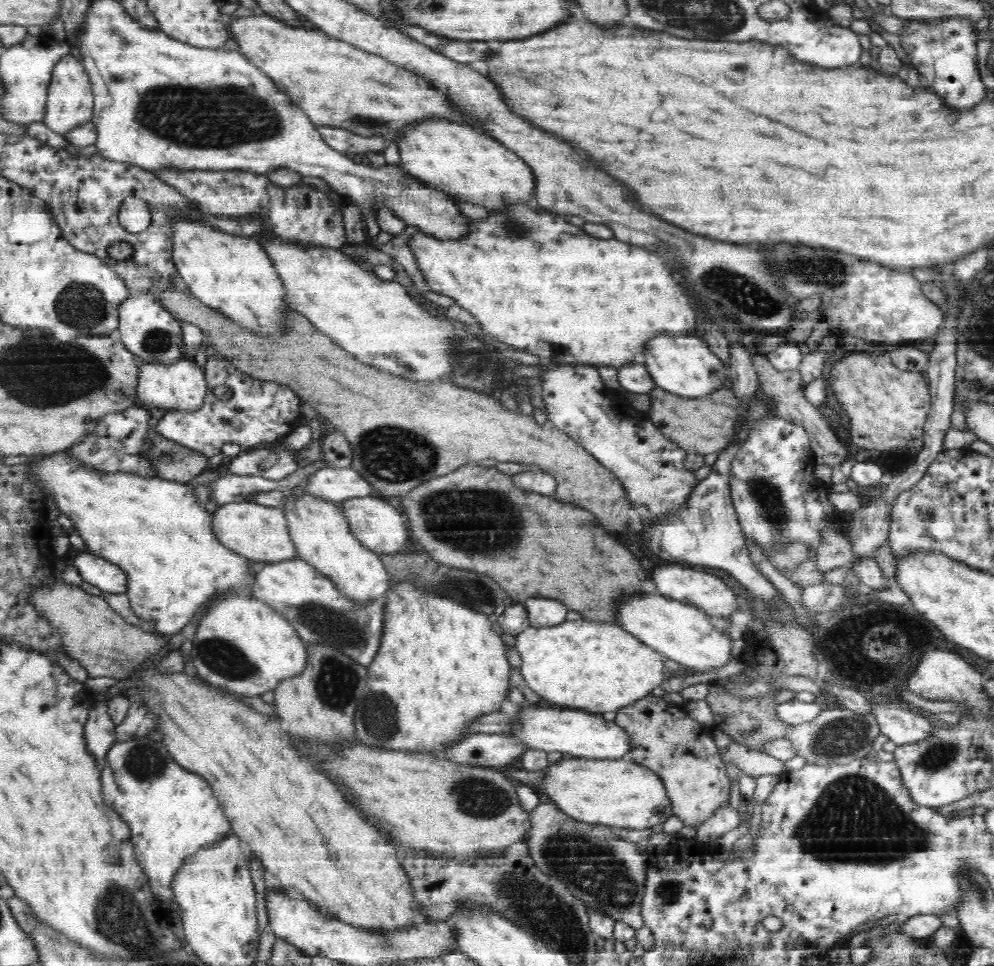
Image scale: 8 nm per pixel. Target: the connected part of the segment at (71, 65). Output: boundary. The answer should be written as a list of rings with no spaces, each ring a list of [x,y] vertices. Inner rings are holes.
[[[72,54],[62,58],[54,68],[47,92],[47,110],[43,122],[50,130],[66,134],[72,128],[88,122],[93,115],[94,95],[91,80],[86,74],[80,57]]]

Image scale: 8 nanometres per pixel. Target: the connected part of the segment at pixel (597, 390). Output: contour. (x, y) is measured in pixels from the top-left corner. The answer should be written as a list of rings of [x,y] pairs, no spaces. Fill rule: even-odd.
[[[590,365],[558,366],[542,374],[542,398],[546,402],[548,420],[558,430],[571,435],[598,462],[617,475],[626,488],[626,497],[640,514],[642,522],[681,506],[689,492],[699,484],[694,473],[684,468],[687,450],[669,439],[648,417],[648,413],[634,409],[634,416],[620,416],[616,420],[616,404],[611,391],[604,384],[598,370]]]

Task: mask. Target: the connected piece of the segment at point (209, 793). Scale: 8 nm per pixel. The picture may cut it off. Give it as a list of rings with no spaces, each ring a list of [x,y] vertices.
[[[157,736],[152,737],[138,737],[128,742],[117,742],[112,746],[111,750],[106,754],[106,760],[104,760],[101,770],[101,785],[102,794],[104,797],[104,802],[106,805],[112,808],[113,812],[120,814],[124,818],[124,822],[129,826],[130,834],[132,834],[132,844],[134,845],[134,851],[136,853],[136,858],[142,866],[142,870],[147,876],[152,894],[161,902],[168,904],[174,901],[174,896],[172,888],[170,888],[170,883],[172,882],[172,876],[176,875],[178,868],[184,863],[184,860],[188,858],[190,854],[199,849],[200,846],[204,846],[205,843],[210,843],[213,841],[218,841],[220,839],[225,839],[227,837],[226,832],[230,830],[231,825],[228,823],[224,811],[220,808],[218,799],[215,797],[215,793],[212,787],[207,783],[207,779],[202,778],[199,774],[192,771],[185,770],[182,766],[172,759],[170,752],[167,750],[163,740],[159,739]]]

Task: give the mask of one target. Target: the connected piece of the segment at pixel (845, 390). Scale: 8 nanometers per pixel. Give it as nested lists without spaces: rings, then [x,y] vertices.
[[[850,354],[828,374],[830,392],[850,418],[850,443],[866,450],[922,448],[924,423],[930,414],[929,382],[923,372],[898,370],[890,355]]]

